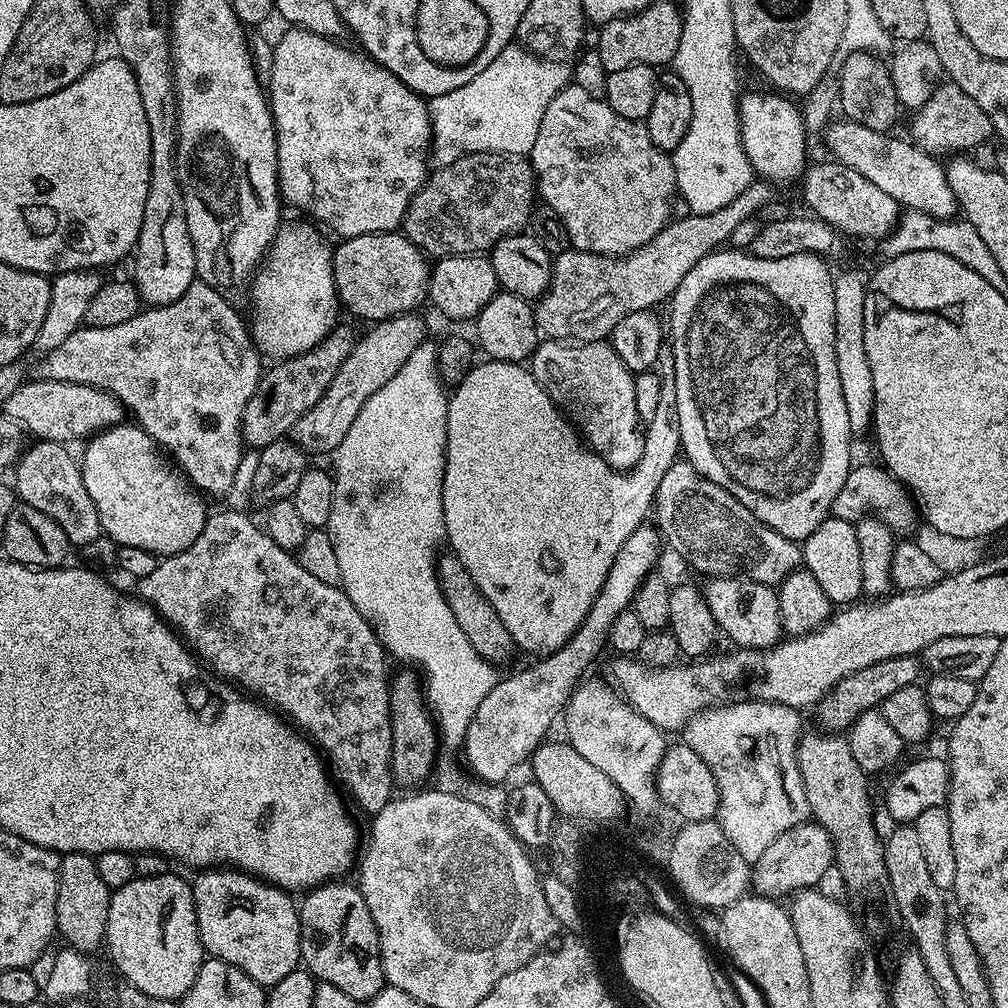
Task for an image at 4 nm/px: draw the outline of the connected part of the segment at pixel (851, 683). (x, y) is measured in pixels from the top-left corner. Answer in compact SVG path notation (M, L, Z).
M916 656L890 658L886 662L878 662L863 670L855 671L836 684L833 691L816 705L816 711L822 722L821 727L828 732L847 731L866 710L881 707L888 696L905 686L917 683L920 680L920 672L922 673L922 662Z

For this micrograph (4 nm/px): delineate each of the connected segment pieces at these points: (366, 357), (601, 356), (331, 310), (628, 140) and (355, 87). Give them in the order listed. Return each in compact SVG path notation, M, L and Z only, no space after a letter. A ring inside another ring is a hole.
M416 314L391 316L389 320L373 323L369 328L372 329L365 336L363 333L362 338L357 339L354 350L350 350L346 362L342 362L342 366L338 366L338 374L334 374L332 385L324 391L322 398L318 398L318 402L314 402L314 406L310 410L306 410L306 414L302 414L302 418L298 418L298 422L293 426L290 433L291 439L305 454L335 452L336 447L342 442L342 438L346 438L350 426L354 426L354 418L358 418L362 406L366 406L368 399L376 394L390 378L394 378L394 374L402 368L409 354L426 340L424 324L416 317Z
M541 339L532 353L530 371L557 408L578 429L593 452L620 472L643 461L643 431L637 430L634 406L635 375L624 365L607 339L568 343Z
M296 218L281 223L272 244L268 247L268 255L264 257L256 269L251 281L252 288L252 322L250 320L250 335L257 352L265 357L276 356L277 361L287 360L289 356L306 354L314 350L337 327L336 287L332 277L333 245L324 241L325 233L315 223L304 218Z
M569 83L546 106L530 159L536 171L539 199L562 218L571 247L601 252L603 256L628 255L656 237L671 221L672 196L674 200L677 195L671 155L651 141L647 123L614 114L607 100L590 98L574 83Z
M295 26L287 29L289 32L284 32L280 36L280 41L275 41L273 50L273 70L268 80L266 81L266 95L268 103L272 110L272 121L276 127L276 181L280 184L280 199L285 205L288 204L292 208L297 208L297 213L303 214L305 217L311 218L317 225L323 226L329 233L337 232L337 237L347 238L349 236L361 236L362 234L374 234L375 232L394 232L403 225L404 215L410 206L410 202L418 194L418 190L424 185L425 180L430 175L430 145L432 143L432 120L428 116L428 106L425 97L418 95L417 92L412 92L405 84L398 79L394 74L390 74L390 70L386 70L382 65L376 63L371 56L363 51L357 50L355 47L347 48L347 43L331 40L328 36L322 34L314 34L305 28Z

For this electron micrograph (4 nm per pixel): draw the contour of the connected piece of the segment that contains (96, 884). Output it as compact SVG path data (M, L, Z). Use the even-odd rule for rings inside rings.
M70 852L61 855L56 930L59 939L67 947L85 954L92 954L99 944L101 947L105 943L112 893L113 889L108 888L106 882L102 882L93 857L87 856L84 852Z

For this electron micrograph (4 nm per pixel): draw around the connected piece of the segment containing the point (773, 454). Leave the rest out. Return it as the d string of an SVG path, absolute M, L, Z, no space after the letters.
M717 250L711 252L709 256L703 256L694 266L694 270L690 270L690 274L686 274L686 278L682 278L678 290L672 295L670 301L670 307L672 307L670 341L673 346L674 368L676 370L678 426L681 427L680 448L682 449L683 459L692 464L698 474L702 474L706 478L710 478L710 482L722 486L722 490L730 490L730 494L734 494L734 498L738 498L738 502L742 502L742 506L746 506L746 510L750 510L750 514L754 514L754 518L766 522L766 526L770 526L770 530L774 530L778 534L797 542L803 542L810 534L814 534L814 530L818 530L818 526L822 521L828 519L834 506L834 500L838 496L838 492L842 490L848 472L854 467L854 460L852 460L854 434L850 430L850 417L846 414L846 401L842 398L842 382L838 382L838 362L834 362L834 286L832 285L834 272L833 269L828 269L824 262L826 260L823 255L816 255L813 252L800 252L792 257L767 259L749 254L744 250Z

